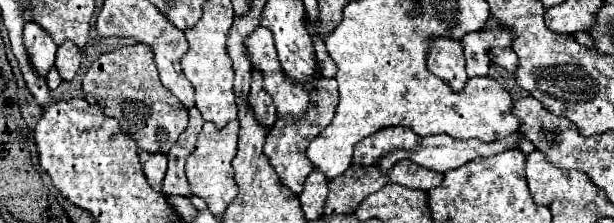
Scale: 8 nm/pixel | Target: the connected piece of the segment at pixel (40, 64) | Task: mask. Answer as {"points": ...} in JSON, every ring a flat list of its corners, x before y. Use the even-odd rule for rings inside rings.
{"points":[[26,21,26,25,24,25,24,41,26,41,26,49,28,49,28,55,30,55,30,61,32,61,34,69,40,75,46,75,48,69,54,65,58,45,34,21]]}

